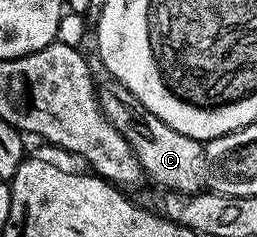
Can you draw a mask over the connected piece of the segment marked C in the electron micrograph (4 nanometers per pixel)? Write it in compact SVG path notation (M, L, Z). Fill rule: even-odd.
M108 81L98 91L100 109L104 116L122 133L129 145L134 149L135 156L143 165L145 176L170 193L195 194L206 181L204 166L203 142L199 139L186 137L177 130L170 129L161 118L150 113L132 93L121 83Z

